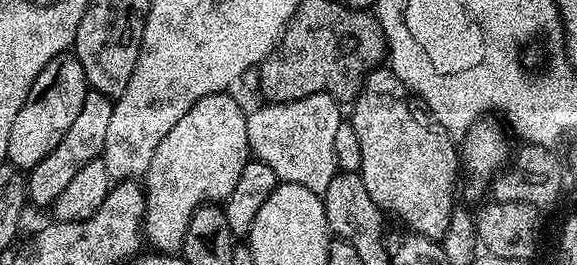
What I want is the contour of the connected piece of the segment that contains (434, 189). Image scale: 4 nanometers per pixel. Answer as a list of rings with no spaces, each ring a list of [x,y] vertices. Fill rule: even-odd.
[[[379,66],[367,74],[361,90],[354,97],[354,113],[351,116],[349,113],[348,123],[356,130],[356,138],[360,138],[360,175],[368,194],[372,194],[372,202],[376,202],[383,213],[395,212],[409,231],[418,232],[429,240],[441,241],[444,230],[448,230],[448,218],[456,207],[454,183],[458,180],[458,172],[460,176],[460,152],[449,132],[435,126],[429,119],[421,120],[410,109],[409,99],[406,85],[389,67]]]

